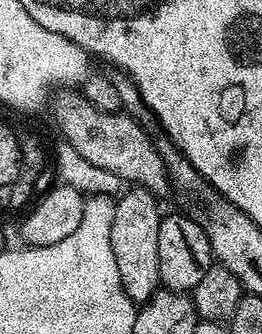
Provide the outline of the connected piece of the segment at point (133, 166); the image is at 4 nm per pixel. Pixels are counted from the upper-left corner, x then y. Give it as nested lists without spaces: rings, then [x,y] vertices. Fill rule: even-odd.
[[[65,92],[57,103],[52,103],[57,113],[57,124],[64,141],[83,160],[95,164],[106,175],[118,174],[125,184],[141,186],[152,194],[164,196],[170,193],[169,173],[163,164],[163,156],[157,151],[156,141],[140,126],[136,117],[125,112],[108,114],[90,104],[81,92]]]

